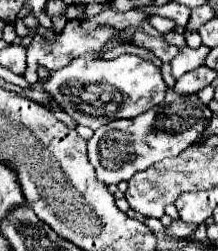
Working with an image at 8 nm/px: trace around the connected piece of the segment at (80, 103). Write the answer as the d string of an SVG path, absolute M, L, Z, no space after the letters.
M93 53L75 57L63 69L53 71L41 87L67 115L93 131L113 119L131 119L155 105L161 105L167 91L161 71L153 63L135 55L119 55L107 61L103 57L93 57Z

